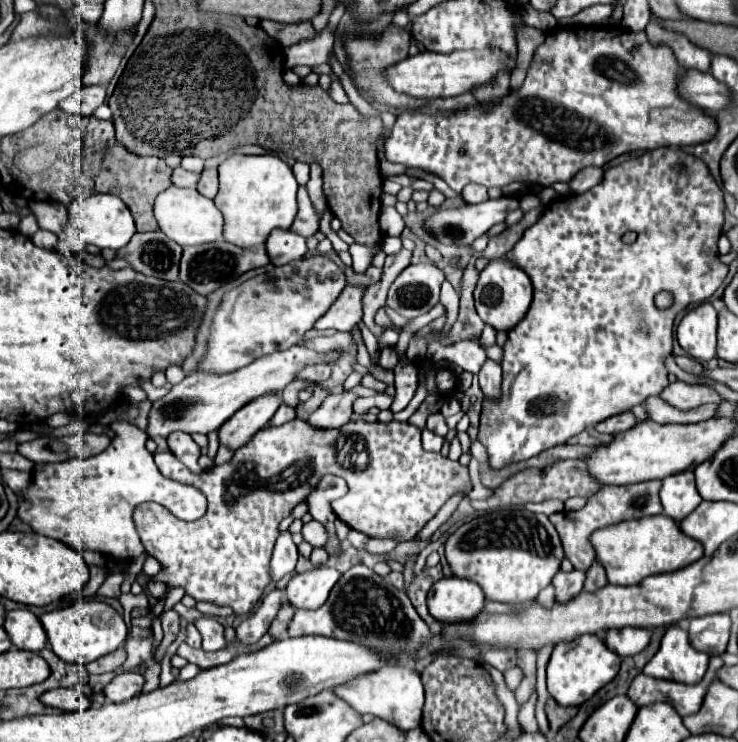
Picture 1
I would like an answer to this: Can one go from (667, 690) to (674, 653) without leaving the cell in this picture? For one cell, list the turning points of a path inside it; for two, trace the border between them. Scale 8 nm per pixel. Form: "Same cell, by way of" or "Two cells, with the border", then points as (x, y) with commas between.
Two cells, with the border (642, 672), (649, 677), (656, 677), (657, 679), (676, 681), (685, 685), (696, 685), (706, 675), (710, 656)

